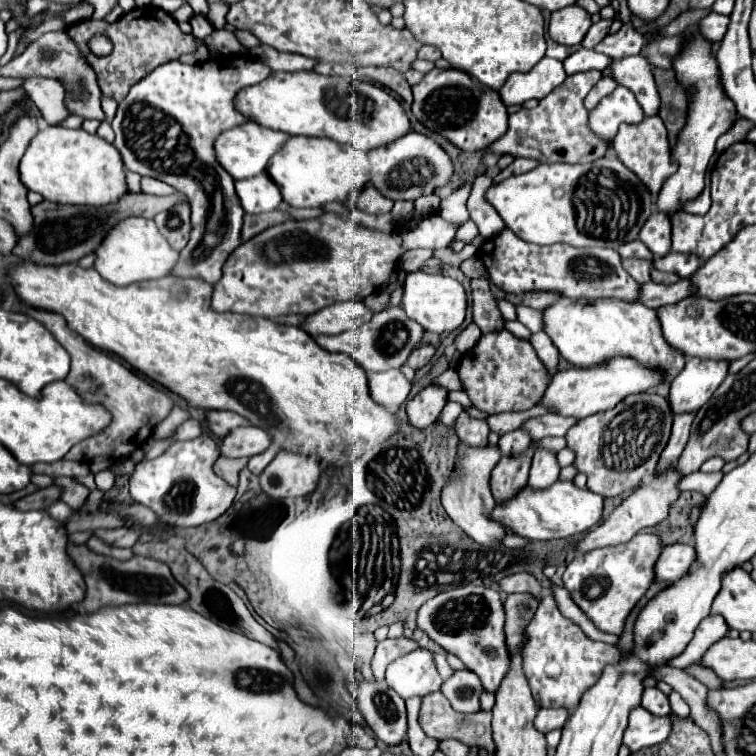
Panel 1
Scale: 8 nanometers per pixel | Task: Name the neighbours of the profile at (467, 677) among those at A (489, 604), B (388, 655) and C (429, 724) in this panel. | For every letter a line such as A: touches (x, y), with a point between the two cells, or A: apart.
A: touches (478, 676)
B: apart
C: touches (454, 708)

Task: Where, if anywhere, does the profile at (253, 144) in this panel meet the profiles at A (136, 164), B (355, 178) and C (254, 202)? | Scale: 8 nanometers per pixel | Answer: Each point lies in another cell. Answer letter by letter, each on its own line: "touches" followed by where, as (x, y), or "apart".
A: touches (215, 151)
B: touches (275, 153)
C: touches (249, 177)

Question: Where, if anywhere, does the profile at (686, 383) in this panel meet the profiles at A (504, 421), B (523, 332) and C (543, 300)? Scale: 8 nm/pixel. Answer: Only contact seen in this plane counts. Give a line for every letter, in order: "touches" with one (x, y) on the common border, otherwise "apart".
A: apart
B: apart
C: apart

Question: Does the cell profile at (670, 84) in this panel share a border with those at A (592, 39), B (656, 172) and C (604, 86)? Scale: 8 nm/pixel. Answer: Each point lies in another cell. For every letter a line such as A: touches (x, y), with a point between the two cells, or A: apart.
A: apart
B: touches (666, 130)
C: apart

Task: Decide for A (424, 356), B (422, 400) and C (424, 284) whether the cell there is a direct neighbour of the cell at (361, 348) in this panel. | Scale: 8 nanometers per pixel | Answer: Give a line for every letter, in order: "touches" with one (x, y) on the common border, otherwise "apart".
A: touches (411, 351)
B: apart
C: touches (410, 318)

